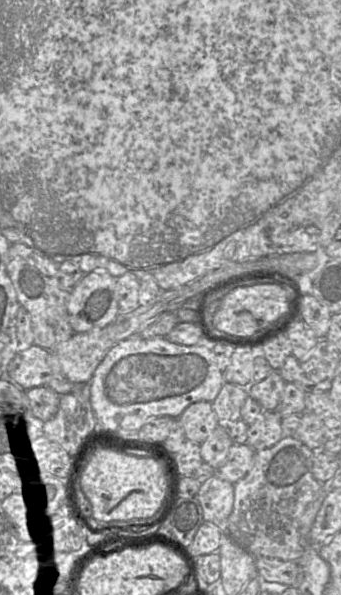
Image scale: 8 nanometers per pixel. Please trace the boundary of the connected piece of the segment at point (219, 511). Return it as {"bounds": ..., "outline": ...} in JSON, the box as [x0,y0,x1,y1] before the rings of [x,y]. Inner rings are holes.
{"bounds":[196,473,234,533],"outline":[[[217,473],[201,484],[196,498],[201,504],[204,521],[214,523],[227,533],[227,522],[234,507],[234,484]]]}

